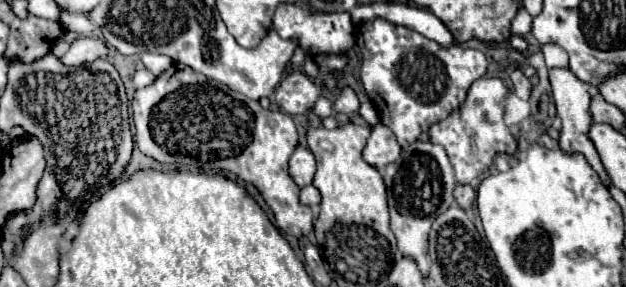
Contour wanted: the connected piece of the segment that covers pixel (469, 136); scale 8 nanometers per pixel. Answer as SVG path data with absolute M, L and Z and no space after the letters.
M479 79L471 85L469 95L459 109L455 109L447 119L431 125L431 141L447 149L449 161L455 167L455 177L459 183L471 183L475 177L483 175L491 167L491 159L497 153L515 153L517 141L503 123L503 111L499 107L505 95L507 87L501 79Z

